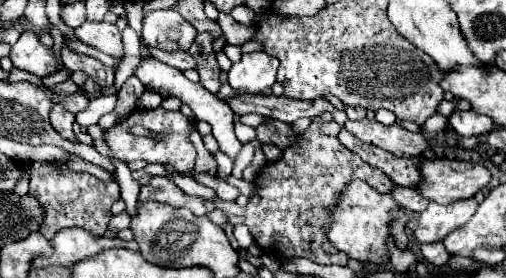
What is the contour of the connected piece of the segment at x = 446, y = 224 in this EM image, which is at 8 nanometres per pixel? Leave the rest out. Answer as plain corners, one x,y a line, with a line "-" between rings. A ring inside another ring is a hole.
465,199
449,205
429,203
429,207
419,215
419,227
415,229
415,239
419,243
443,241
443,237
457,227
465,225
477,209
475,199

